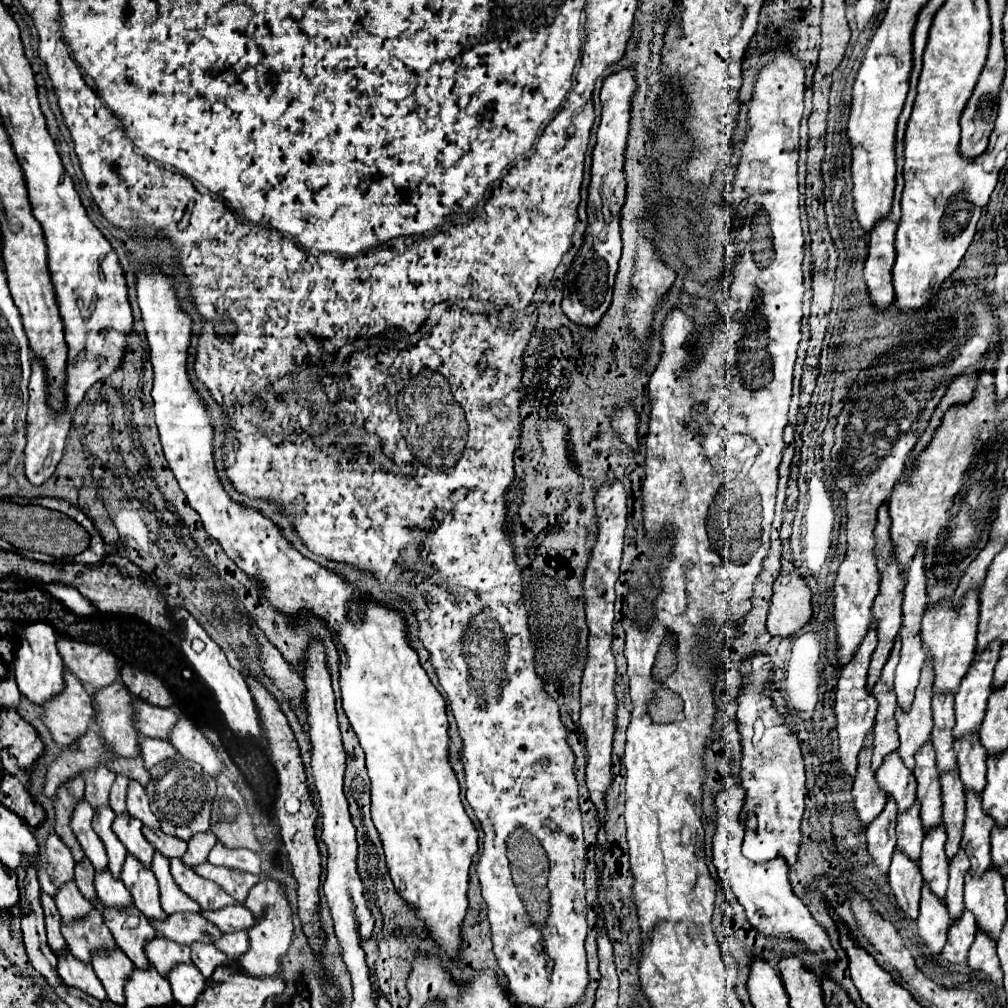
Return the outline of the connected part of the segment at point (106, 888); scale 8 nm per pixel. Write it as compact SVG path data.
M110 869L98 871L94 877L94 887L98 893L98 899L104 905L112 905L112 907L128 907L132 903L130 891L124 887L124 883L120 879L114 879Z

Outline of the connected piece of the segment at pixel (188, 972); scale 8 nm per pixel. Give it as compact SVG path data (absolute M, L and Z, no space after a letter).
M188 963L174 965L166 979L172 987L174 999L184 1007L190 1007L196 1003L198 995L204 991L204 981L206 981L204 975L194 965L188 965Z

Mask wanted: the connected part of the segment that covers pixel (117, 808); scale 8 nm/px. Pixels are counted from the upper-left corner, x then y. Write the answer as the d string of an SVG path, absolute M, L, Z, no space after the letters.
M116 775L116 781L112 785L112 791L110 791L110 797L108 797L108 803L112 807L114 813L126 813L126 805L124 805L124 797L126 797L126 789L128 789L128 777L124 775Z

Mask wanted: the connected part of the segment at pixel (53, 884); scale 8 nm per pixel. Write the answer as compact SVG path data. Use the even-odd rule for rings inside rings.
M54 833L46 839L46 857L38 865L38 879L44 893L52 895L64 881L72 881L74 877L74 865L70 849L56 837Z

